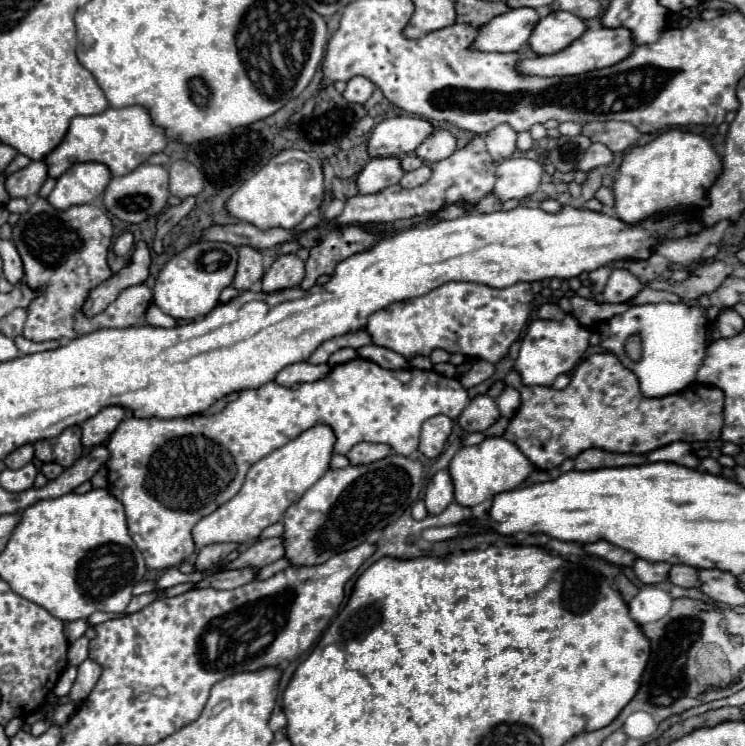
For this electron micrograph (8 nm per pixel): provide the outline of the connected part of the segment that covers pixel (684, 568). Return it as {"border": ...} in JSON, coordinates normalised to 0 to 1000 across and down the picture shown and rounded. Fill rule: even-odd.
{"border":[[[905,757],[899,765],[899,779],[910,787],[940,787],[940,776],[937,776],[937,763],[926,760],[926,757]]]}

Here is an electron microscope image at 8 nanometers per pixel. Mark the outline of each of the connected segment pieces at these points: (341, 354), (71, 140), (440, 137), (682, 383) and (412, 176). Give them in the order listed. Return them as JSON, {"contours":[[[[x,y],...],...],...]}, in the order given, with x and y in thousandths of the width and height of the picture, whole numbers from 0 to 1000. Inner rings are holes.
{"contours":[[[[456,468],[456,471],[451,471],[451,473],[443,476],[440,489],[448,492],[448,489],[456,489],[456,487],[470,484],[470,481],[475,481],[475,479],[478,479],[478,471],[472,471],[472,468]]],[[[191,141],[150,146],[145,143],[140,151],[99,157],[86,189],[59,213],[64,221],[67,237],[81,237],[94,221],[113,216],[132,216],[148,224],[150,235],[172,235],[185,221],[199,216],[201,208],[217,205],[226,194],[226,181],[217,170],[212,170],[199,146]]],[[[585,176],[558,200],[558,208],[569,213],[569,218],[588,218],[604,210],[609,202],[612,202],[612,186],[601,176]]],[[[870,406],[851,409],[835,422],[824,422],[805,433],[805,465],[827,476],[838,492],[854,500],[864,532],[894,532],[918,524],[934,511],[934,500],[948,473],[948,425],[934,409],[921,406]],[[846,449],[859,449],[862,481],[851,487],[838,473],[838,457]]],[[[566,221],[566,224],[558,227],[558,229],[542,232],[537,248],[540,248],[542,253],[556,253],[556,251],[561,251],[561,248],[569,248],[569,245],[577,240],[577,235],[580,235],[580,227],[577,227],[574,221]]]]}

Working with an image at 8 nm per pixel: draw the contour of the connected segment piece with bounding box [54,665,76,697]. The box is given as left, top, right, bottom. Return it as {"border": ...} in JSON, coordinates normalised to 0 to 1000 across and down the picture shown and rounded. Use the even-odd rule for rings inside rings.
{"border":[[[94,891],[94,894],[89,894],[89,897],[86,897],[86,902],[81,905],[81,910],[78,910],[75,921],[72,921],[72,929],[75,929],[78,934],[91,932],[91,926],[94,926],[94,921],[97,921],[99,910],[102,910],[102,894],[97,894],[97,891]]]}

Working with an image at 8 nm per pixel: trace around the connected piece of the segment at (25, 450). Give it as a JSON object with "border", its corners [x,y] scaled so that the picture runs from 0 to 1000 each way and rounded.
{"border":[[[30,597],[30,599],[24,599],[19,607],[13,607],[13,610],[5,615],[5,621],[8,621],[11,629],[27,629],[27,626],[32,626],[35,621],[40,621],[43,613],[46,613],[46,599],[43,599],[43,597]]]}

